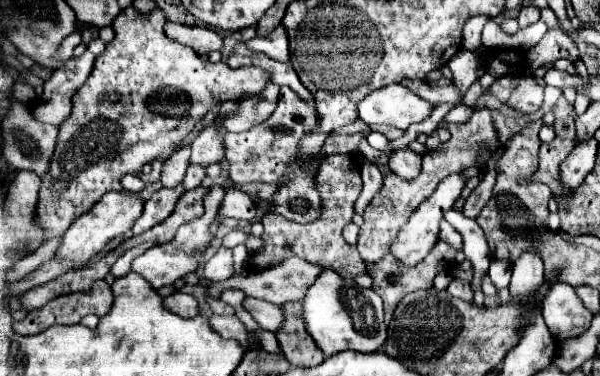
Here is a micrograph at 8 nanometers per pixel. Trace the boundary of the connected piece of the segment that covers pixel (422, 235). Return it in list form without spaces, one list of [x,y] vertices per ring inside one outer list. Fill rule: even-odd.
[[[457,173],[449,175],[447,179],[443,179],[443,181],[435,187],[435,191],[431,193],[431,197],[429,197],[427,201],[423,201],[423,203],[411,213],[409,221],[401,227],[401,231],[397,233],[395,241],[391,243],[391,255],[393,255],[397,261],[401,261],[401,263],[405,263],[405,265],[411,267],[411,265],[417,265],[417,263],[431,251],[431,247],[437,243],[439,221],[443,219],[445,211],[453,207],[455,199],[461,195],[461,189],[465,187],[465,181],[467,181],[467,179],[463,179],[463,177],[457,175]]]

